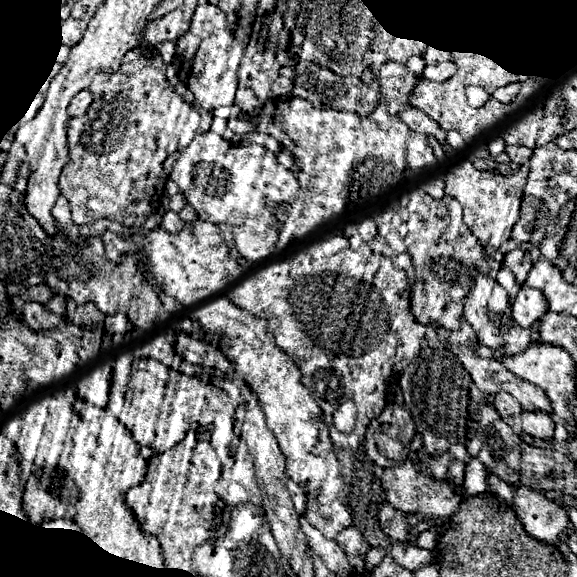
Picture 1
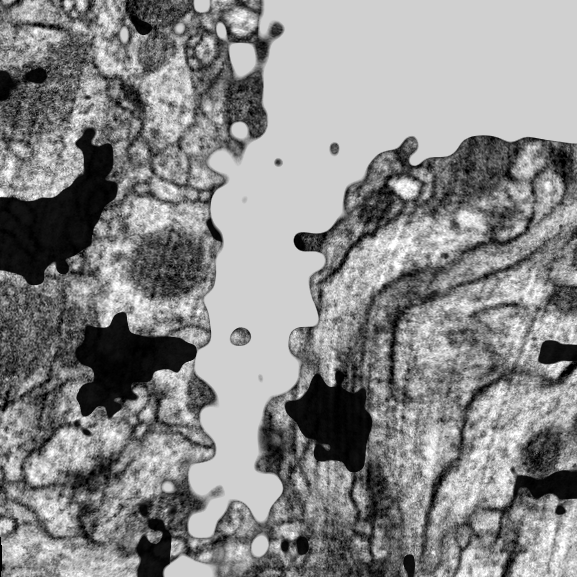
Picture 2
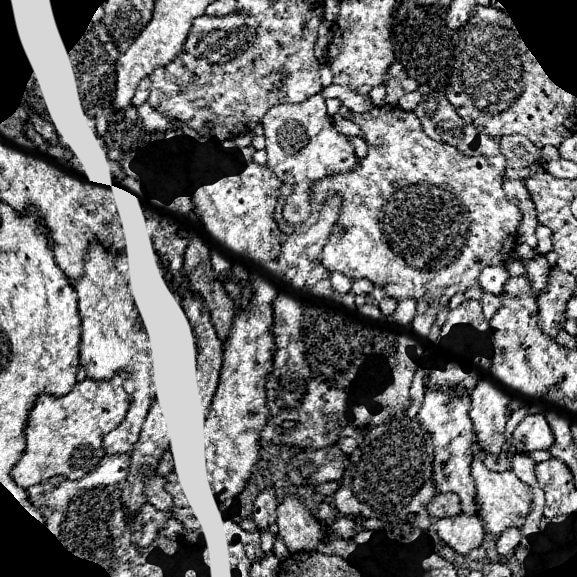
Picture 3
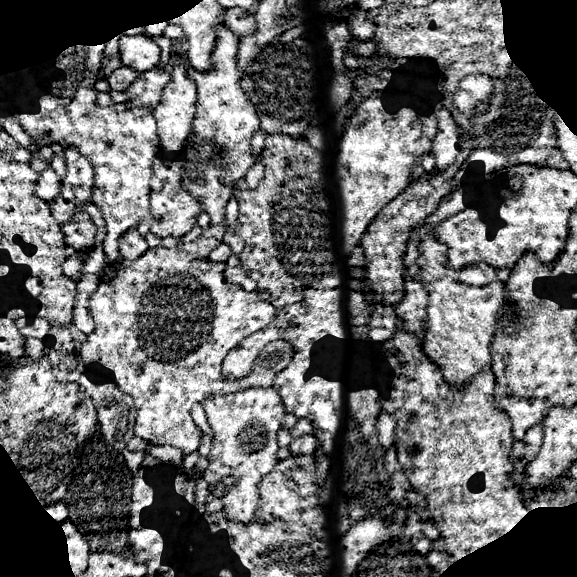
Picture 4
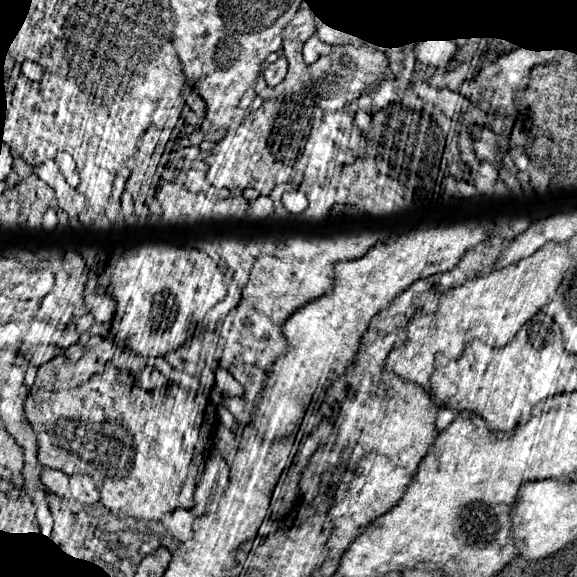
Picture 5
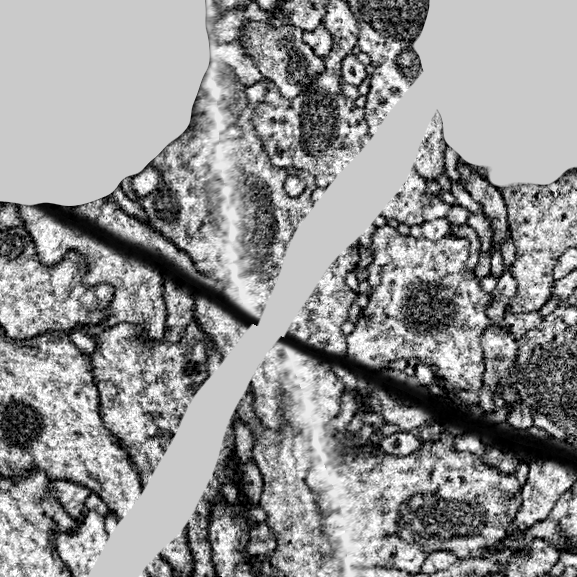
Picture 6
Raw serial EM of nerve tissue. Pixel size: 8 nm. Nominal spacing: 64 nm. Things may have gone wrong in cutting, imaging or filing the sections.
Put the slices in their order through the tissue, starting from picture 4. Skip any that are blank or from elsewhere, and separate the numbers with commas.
4, 3, 1, 2, 6, 5

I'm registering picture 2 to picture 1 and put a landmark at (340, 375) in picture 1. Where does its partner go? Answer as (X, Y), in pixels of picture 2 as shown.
(362, 196)

